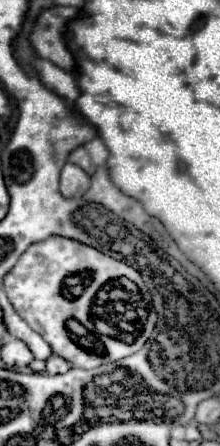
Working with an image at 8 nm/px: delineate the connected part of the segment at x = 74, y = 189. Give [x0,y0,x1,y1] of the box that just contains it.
[61,162,89,198]

